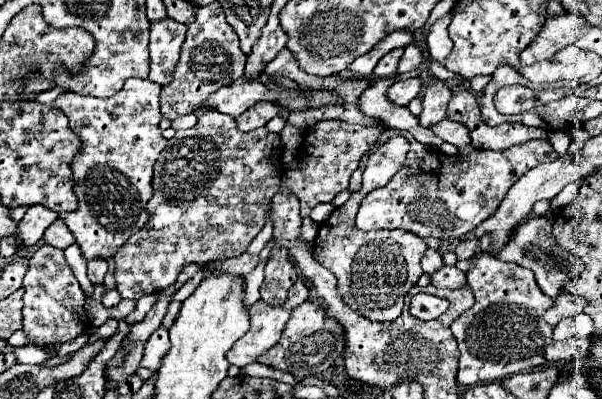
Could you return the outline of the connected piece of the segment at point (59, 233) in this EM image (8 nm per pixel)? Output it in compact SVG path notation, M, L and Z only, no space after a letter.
M59 218L48 227L47 231L45 231L44 240L46 244L58 249L67 249L67 247L75 243L73 233Z

